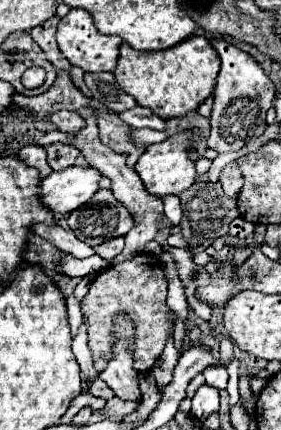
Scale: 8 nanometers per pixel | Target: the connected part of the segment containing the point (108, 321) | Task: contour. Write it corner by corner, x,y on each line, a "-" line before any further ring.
138,255
132,261
122,261
118,265
108,265
102,273
98,273
90,285
88,295
82,301
82,315
86,317
86,333
88,333
88,347
94,355
94,365
98,371
106,367
106,363
114,357
112,343
114,343
114,319
122,315
130,315
136,327
136,343
134,343
134,369
138,373
150,371
158,357
162,355
166,341
174,333
174,323
168,319
168,281
164,269
158,267
160,263
154,257

